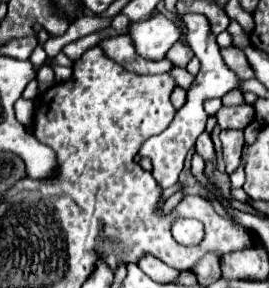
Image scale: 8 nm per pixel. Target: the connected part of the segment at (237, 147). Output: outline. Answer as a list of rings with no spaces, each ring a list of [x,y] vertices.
[[[222,129],[220,141],[222,141],[222,151],[224,151],[226,173],[234,173],[240,167],[240,151],[242,151],[242,145],[244,145],[244,131]]]

